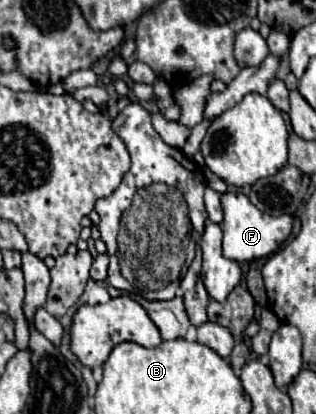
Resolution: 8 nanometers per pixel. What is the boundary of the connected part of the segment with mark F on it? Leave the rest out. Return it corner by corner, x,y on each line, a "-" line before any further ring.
224,192
222,194
222,208
224,208
224,256
236,262
250,262
256,258
264,258
274,254
280,244
288,238
292,232
292,216
268,216
266,212
260,212
244,194
238,192

